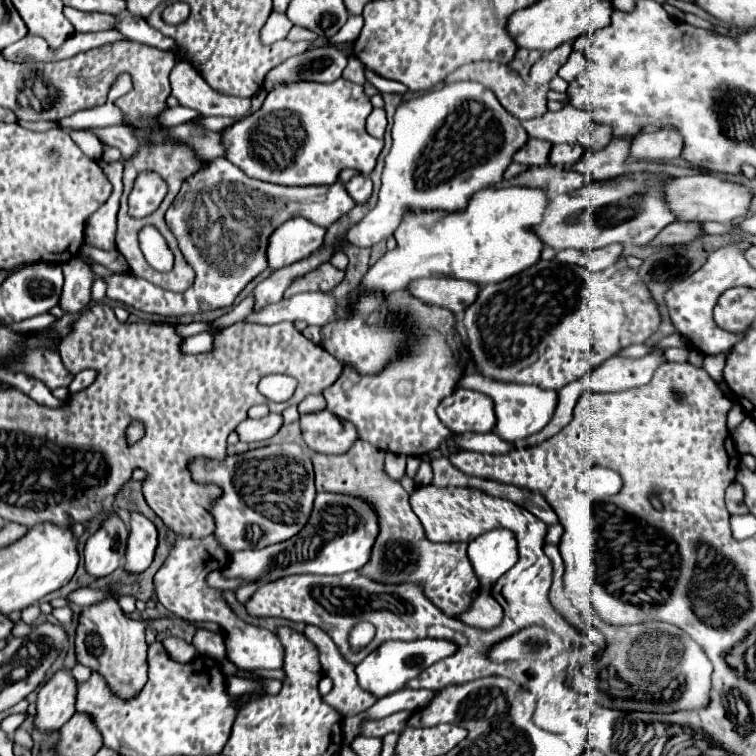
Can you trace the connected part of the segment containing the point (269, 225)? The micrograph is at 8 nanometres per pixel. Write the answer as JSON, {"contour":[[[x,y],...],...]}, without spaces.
{"contour":[[[216,158],[182,184],[182,190],[166,212],[166,222],[174,232],[182,254],[196,270],[194,286],[182,294],[176,294],[162,290],[138,276],[110,276],[106,278],[106,296],[142,312],[162,316],[196,314],[230,306],[244,286],[266,270],[264,254],[268,234],[272,234],[282,222],[304,216],[326,228],[352,208],[354,202],[340,182],[332,186],[278,186],[254,180],[232,162],[226,162],[226,158]]]}

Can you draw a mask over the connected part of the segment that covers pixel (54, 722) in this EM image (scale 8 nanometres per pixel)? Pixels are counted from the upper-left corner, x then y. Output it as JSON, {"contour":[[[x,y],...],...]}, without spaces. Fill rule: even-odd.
{"contour":[[[56,672],[38,692],[34,728],[42,734],[58,732],[74,716],[76,680],[66,672]]]}

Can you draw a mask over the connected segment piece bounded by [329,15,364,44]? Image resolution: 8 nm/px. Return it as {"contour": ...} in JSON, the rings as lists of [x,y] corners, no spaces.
{"contour":[[[362,15],[350,16],[339,32],[329,38],[330,43],[338,44],[355,41],[360,35],[363,25],[364,19]]]}

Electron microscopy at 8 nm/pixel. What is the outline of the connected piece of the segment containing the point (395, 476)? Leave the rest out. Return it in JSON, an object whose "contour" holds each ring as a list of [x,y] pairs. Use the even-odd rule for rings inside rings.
{"contour":[[[388,452],[386,462],[384,462],[384,472],[388,474],[388,478],[400,482],[404,478],[404,474],[406,474],[406,456]]]}

